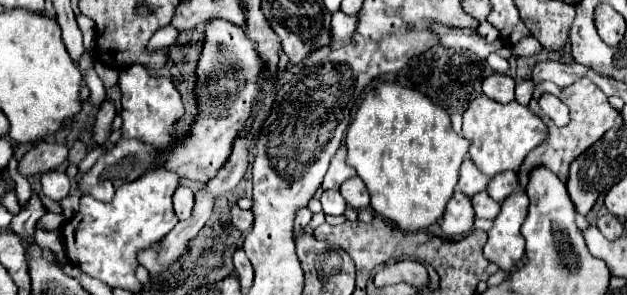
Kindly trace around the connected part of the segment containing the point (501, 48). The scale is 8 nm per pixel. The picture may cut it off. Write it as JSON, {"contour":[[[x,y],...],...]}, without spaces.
{"contour":[[[432,25],[432,31],[444,47],[468,49],[468,51],[476,53],[480,59],[486,59],[490,53],[498,53],[502,57],[512,57],[512,49],[508,45],[504,45],[500,39],[496,43],[488,43],[474,29],[450,29],[444,25]]]}

